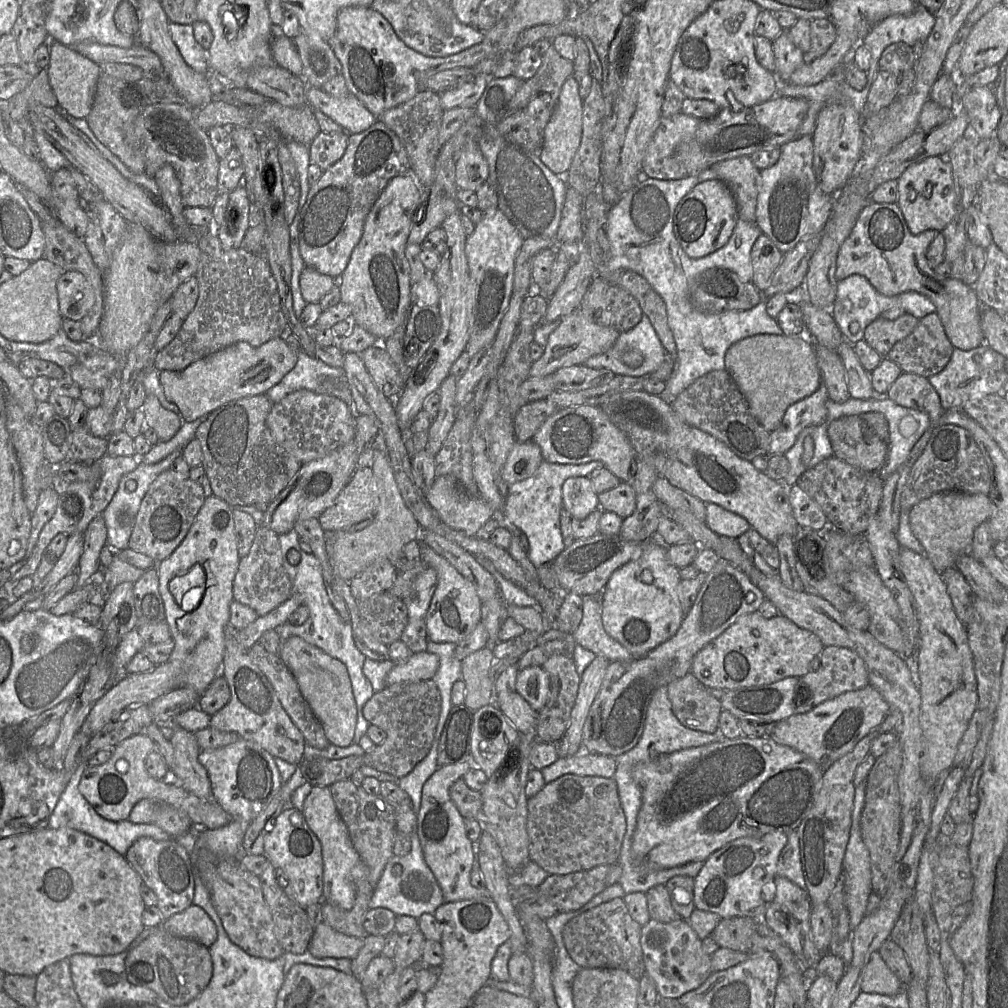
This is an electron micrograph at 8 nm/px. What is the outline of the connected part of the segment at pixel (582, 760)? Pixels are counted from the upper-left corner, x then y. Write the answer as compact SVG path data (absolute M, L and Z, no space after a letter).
M581 751L573 756L559 757L552 765L542 769L546 783L565 774L614 777L615 757Z

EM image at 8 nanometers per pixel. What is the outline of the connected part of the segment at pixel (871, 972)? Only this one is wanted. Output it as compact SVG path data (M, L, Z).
M874 952L863 971L862 992L892 996L905 986L889 969L879 952Z

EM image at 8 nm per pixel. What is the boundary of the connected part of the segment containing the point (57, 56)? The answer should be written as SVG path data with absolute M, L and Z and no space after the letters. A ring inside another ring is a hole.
M50 36L47 43L50 61L44 70L47 71L50 86L56 96L57 107L73 118L86 119L91 111L97 83L102 74L100 65Z

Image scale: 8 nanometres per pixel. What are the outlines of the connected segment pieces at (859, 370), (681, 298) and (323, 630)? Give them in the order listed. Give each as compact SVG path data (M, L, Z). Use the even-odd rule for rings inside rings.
M844 340L837 349L843 362L848 391L851 398L870 399L875 396L870 372L868 372L860 363L853 344Z
M697 176L677 180L641 177L611 207L605 225L611 250L609 267L631 270L641 275L665 303L676 344L676 362L659 397L669 404L701 376L714 370L723 370L725 352L735 342L756 334L783 335L776 319L767 313L768 297L764 295L760 303L749 310L708 313L692 305L689 297L691 281L706 269L725 268L734 272L741 281L752 282L751 249L762 234L755 223L738 218L731 237L723 247L702 258L689 257L675 237L673 213L680 200L698 183Z
M295 530L279 535L283 563L293 585L293 595L301 597L303 604L309 608L310 616L303 625L294 625L288 621L276 629L280 635L280 647L282 647L289 637L299 636L309 644L320 648L331 657L340 660L347 667L357 705L357 724L353 744L348 747L338 747L331 744L327 748L321 750L306 743L303 757L320 756L331 760L337 760L349 756L362 756L366 752L358 743L361 737L366 735L367 729L370 726L369 722L363 716L363 707L375 693L370 681L363 673L363 664L366 657L355 645L351 623L341 619L329 599L320 561L313 553L306 553L301 549L299 539L300 536ZM291 549L297 550L301 556L300 562L297 565L290 564L287 559L288 552Z

